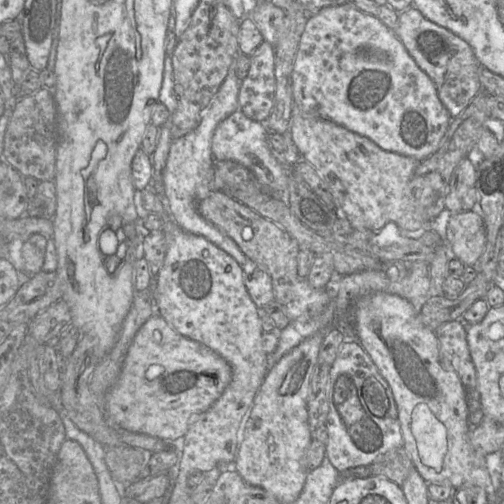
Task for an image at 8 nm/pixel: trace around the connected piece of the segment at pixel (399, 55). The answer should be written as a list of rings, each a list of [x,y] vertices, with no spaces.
[[[349,2],[340,6],[324,4],[316,14],[308,19],[301,34],[298,50],[294,59],[292,70],[292,97],[294,104],[304,113],[330,120],[354,133],[370,139],[385,151],[412,157],[420,162],[429,158],[438,150],[452,120],[448,110],[438,97],[435,84],[417,65],[395,33],[385,26],[377,17],[363,13]]]

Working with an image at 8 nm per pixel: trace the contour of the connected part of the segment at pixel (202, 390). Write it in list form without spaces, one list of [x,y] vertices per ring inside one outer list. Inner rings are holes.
[[[155,312],[136,333],[119,376],[107,392],[102,407],[115,427],[165,441],[175,441],[185,436],[191,422],[219,399],[231,379],[232,369],[225,359],[205,345],[176,332]]]

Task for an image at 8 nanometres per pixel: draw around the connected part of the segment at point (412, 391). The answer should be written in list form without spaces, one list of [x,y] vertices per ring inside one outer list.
[[[377,292],[357,299],[350,308],[351,324],[357,341],[370,356],[391,387],[403,436],[403,448],[414,467],[427,483],[448,483],[457,489],[465,483],[482,487],[490,495],[493,483],[486,466],[486,457],[477,453],[470,442],[466,392],[458,374],[447,368],[440,357],[435,331],[420,320],[416,307],[394,294]]]

